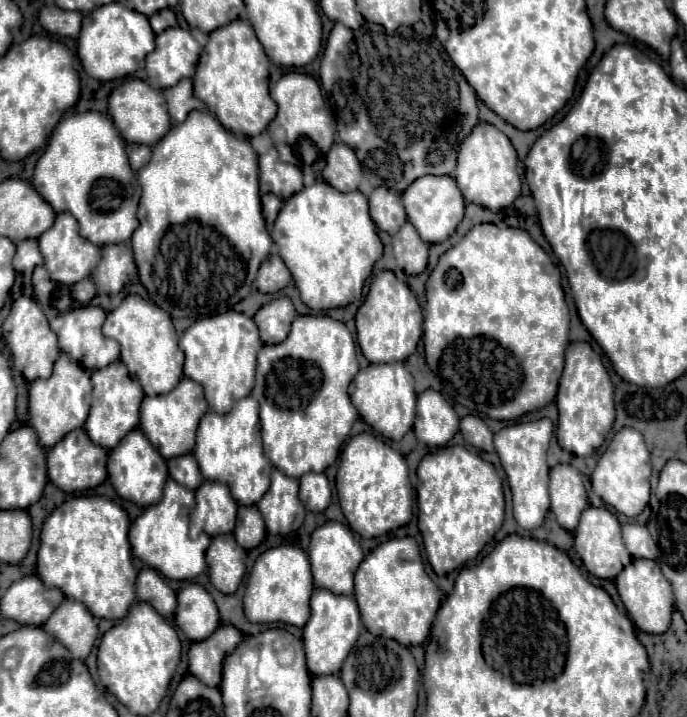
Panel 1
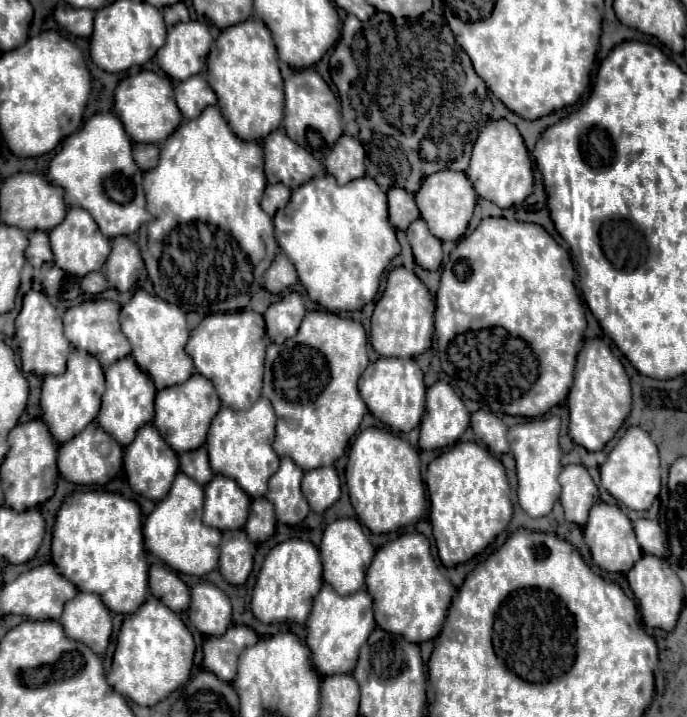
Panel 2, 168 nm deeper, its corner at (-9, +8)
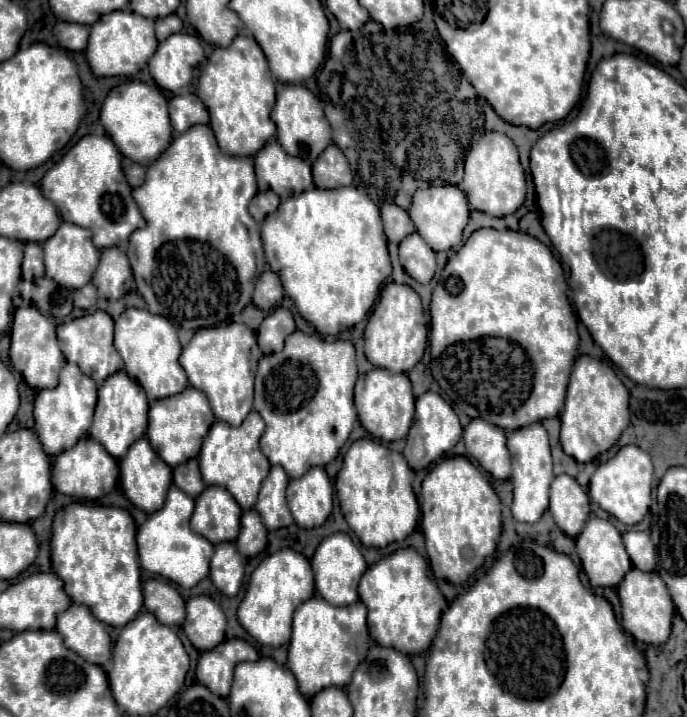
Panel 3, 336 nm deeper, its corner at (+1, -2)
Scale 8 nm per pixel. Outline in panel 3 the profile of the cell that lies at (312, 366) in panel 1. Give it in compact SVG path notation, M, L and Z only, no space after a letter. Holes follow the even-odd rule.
M294 331L284 351L264 355L256 371L254 409L266 421L260 449L268 461L284 467L292 479L304 475L310 467L332 463L356 423L352 403L356 377L354 345L344 339L326 341L318 335Z

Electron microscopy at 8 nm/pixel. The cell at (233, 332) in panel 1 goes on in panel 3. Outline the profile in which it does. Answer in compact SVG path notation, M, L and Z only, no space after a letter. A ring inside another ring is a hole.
M230 323L222 327L198 329L190 343L182 349L180 365L188 375L188 383L208 395L210 407L218 421L238 427L252 411L254 399L254 373L262 357L256 335L244 323Z

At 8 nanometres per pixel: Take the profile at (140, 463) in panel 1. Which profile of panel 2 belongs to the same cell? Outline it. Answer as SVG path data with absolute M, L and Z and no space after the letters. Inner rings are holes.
M148 423L136 433L136 439L124 449L124 471L130 487L136 493L152 501L160 501L170 491L170 485L178 473L178 455L170 449L170 445L166 445L166 441L162 441L158 429L154 429L154 425Z

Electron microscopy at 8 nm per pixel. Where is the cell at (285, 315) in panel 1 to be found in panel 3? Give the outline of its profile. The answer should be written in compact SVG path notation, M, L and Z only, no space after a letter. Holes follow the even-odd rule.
M276 307L258 327L260 351L264 355L274 353L274 351L282 351L284 341L288 335L292 335L292 331L296 331L296 325L294 325L294 317L292 317L290 309Z

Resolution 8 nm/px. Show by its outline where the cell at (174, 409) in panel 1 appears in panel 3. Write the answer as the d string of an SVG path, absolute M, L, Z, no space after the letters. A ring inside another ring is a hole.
M186 387L182 393L166 397L166 399L158 399L150 405L146 435L148 435L148 441L152 443L154 451L170 467L176 467L180 463L186 463L188 459L198 457L200 443L212 423L214 423L214 413L210 409L208 397L196 387Z

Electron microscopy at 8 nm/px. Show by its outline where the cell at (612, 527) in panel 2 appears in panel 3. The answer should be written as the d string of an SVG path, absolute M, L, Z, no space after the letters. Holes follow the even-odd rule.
M590 517L582 533L576 537L576 551L582 559L582 567L594 587L616 587L631 570L631 561L616 527L600 517Z

